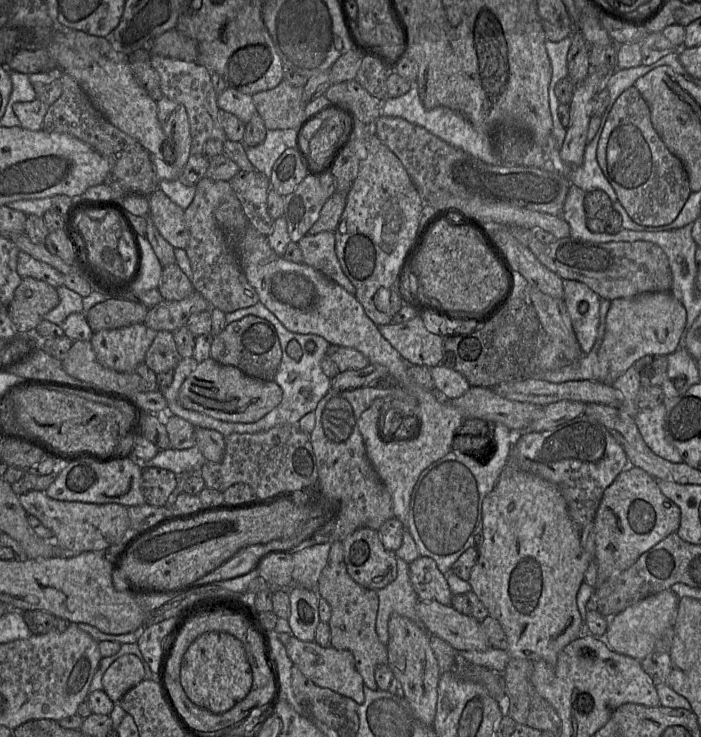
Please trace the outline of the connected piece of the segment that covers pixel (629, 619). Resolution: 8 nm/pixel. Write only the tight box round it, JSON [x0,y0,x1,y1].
[602,589,679,661]

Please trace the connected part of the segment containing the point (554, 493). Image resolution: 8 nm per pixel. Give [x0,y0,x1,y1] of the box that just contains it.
[468,455,591,665]

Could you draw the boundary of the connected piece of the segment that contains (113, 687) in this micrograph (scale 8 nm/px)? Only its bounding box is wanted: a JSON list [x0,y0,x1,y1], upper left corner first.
[103,654,145,704]

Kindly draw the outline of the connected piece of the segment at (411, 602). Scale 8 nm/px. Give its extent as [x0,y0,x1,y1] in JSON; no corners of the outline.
[375,558,424,643]

